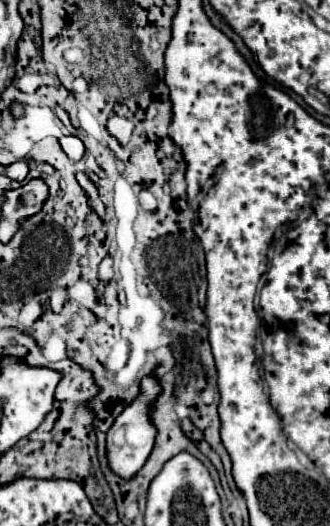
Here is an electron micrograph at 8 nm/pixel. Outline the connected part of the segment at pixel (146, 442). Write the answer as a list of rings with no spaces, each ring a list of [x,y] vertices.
[[[146,376],[142,380],[142,392],[140,396],[128,406],[124,408],[124,412],[114,420],[114,424],[110,426],[110,430],[106,432],[106,456],[108,456],[108,466],[110,470],[120,476],[122,480],[132,480],[140,468],[146,464],[152,446],[154,446],[154,436],[156,436],[156,428],[150,422],[150,406],[156,400],[160,392],[158,380],[152,376]]]

